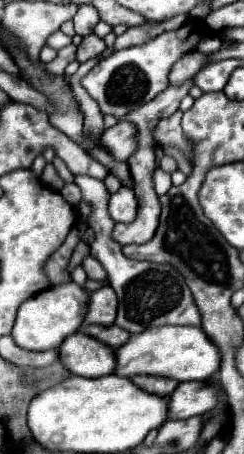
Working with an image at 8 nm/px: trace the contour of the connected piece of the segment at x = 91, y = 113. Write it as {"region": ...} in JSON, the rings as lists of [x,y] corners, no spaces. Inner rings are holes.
{"region":[[[98,58],[90,59],[79,65],[78,71],[70,78],[72,90],[84,111],[84,127],[88,133],[102,133],[104,123],[102,123],[102,113],[98,109],[98,103],[90,99],[87,91],[80,85],[80,79],[86,75],[99,62]]]}

